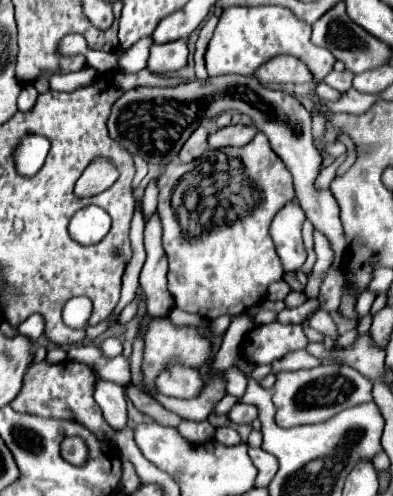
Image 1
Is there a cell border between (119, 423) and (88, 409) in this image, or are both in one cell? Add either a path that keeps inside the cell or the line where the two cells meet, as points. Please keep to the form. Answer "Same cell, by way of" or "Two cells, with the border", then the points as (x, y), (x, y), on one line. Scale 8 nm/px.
Two cells, with the border (98, 376), (96, 389), (94, 392), (94, 398), (96, 399), (98, 406), (102, 409), (106, 422), (110, 424), (110, 426), (115, 431)

